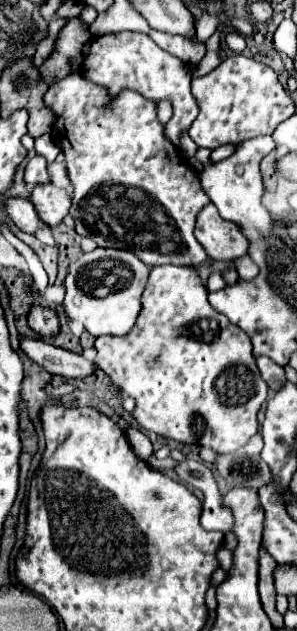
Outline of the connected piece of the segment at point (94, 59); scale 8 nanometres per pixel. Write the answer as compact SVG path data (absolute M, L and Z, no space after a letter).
M116 32L116 34L94 36L90 44L90 52L82 62L80 74L92 84L104 86L108 94L112 94L112 98L118 96L122 90L134 90L150 100L170 100L174 114L170 120L172 126L166 126L166 138L174 146L180 146L180 134L188 130L194 118L198 116L198 104L190 92L192 74L188 64L158 48L148 34Z

